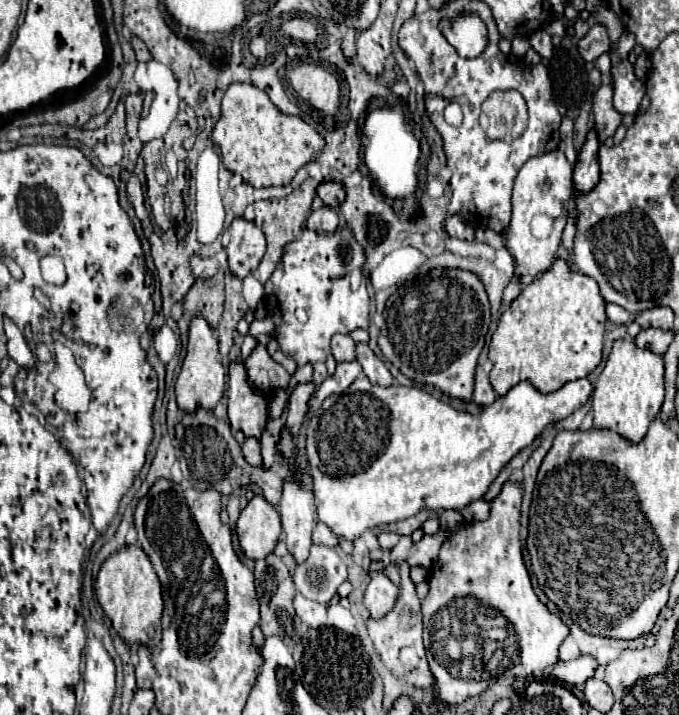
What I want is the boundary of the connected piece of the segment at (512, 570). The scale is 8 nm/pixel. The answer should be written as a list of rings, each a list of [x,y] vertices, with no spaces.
[[[506,482],[490,506],[490,518],[462,524],[442,542],[438,560],[428,576],[430,592],[422,600],[424,618],[432,618],[436,610],[444,610],[456,594],[476,594],[480,602],[496,606],[496,610],[516,626],[516,642],[520,642],[520,666],[512,670],[512,678],[532,678],[536,672],[554,664],[558,660],[560,644],[570,634],[570,628],[540,602],[532,588],[520,542],[522,494],[522,484]]]

